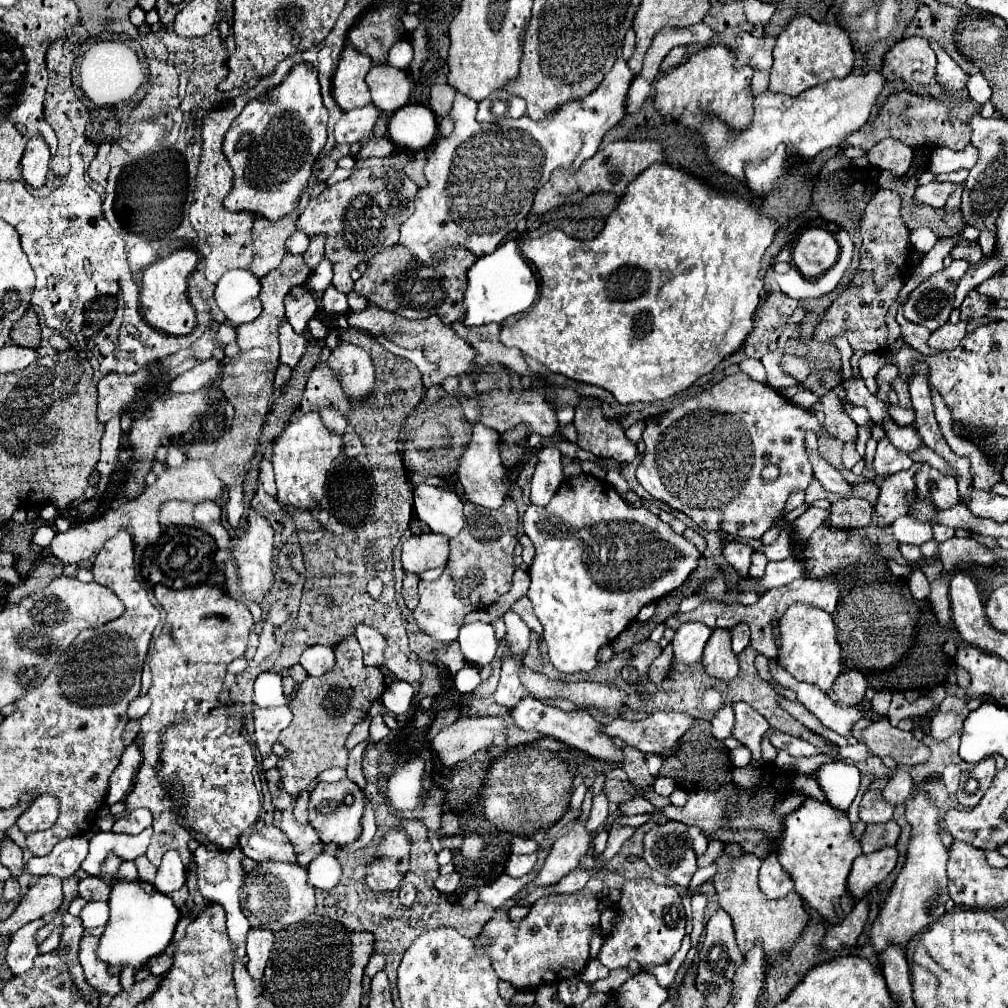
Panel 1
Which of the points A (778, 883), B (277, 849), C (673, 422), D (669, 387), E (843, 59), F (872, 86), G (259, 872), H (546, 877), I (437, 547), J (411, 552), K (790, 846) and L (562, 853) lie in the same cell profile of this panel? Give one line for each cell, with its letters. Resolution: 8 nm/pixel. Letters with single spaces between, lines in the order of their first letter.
A
B
C
D
E
F
G
H L
I J
K

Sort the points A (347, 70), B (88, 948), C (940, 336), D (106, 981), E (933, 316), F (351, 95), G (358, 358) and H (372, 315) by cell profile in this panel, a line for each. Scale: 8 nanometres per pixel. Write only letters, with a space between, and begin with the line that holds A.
A F
B D
C
E
G
H

